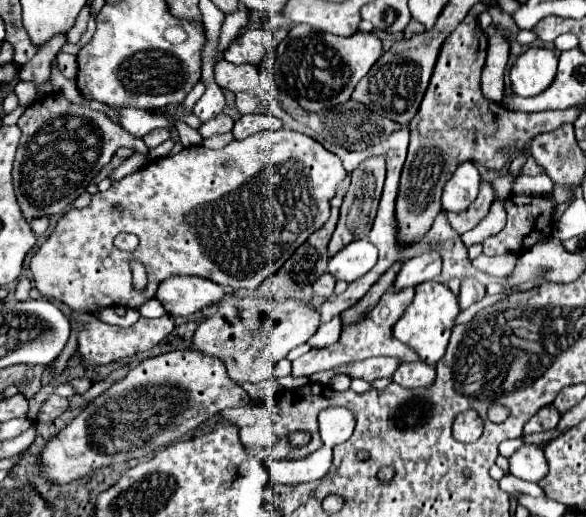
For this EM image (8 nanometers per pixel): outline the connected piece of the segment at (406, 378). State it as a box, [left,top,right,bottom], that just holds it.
[393,360,435,388]

